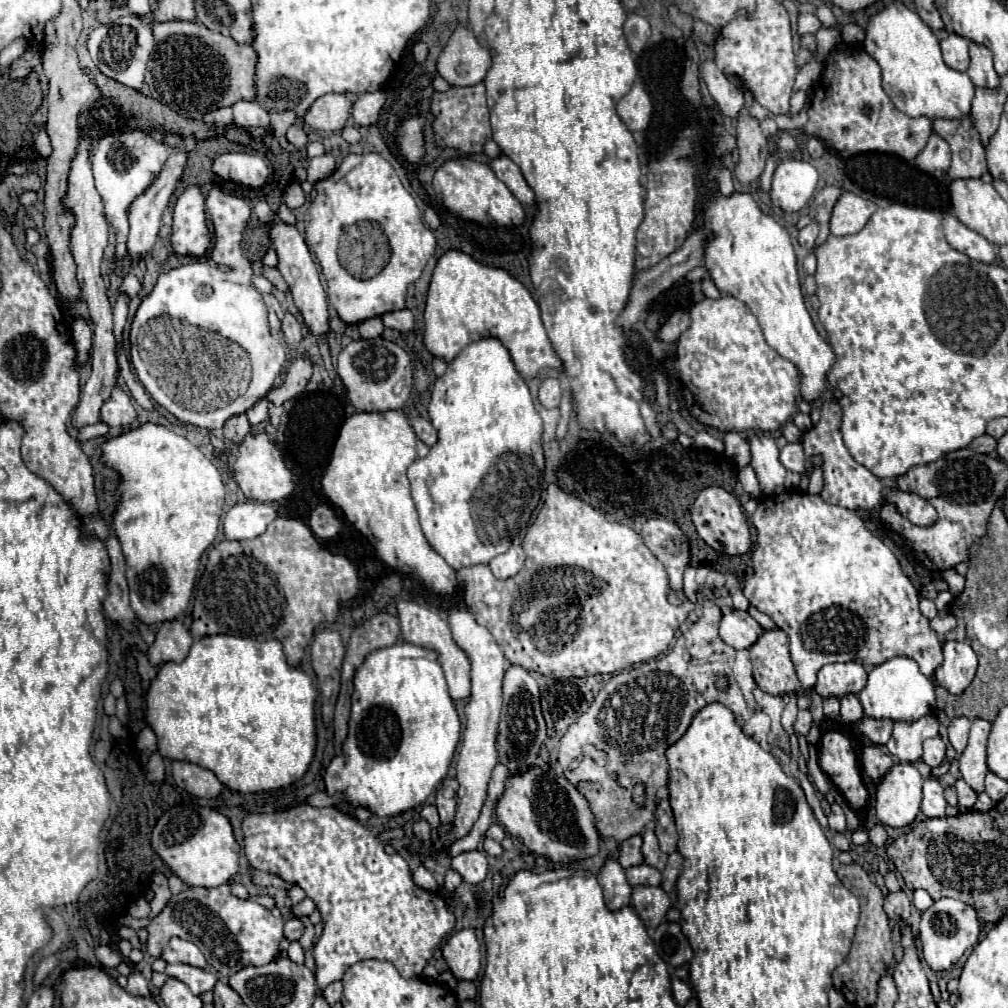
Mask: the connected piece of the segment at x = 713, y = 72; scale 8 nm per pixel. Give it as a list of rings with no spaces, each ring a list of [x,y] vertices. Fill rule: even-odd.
[[[713,59],[703,61],[701,73],[703,73],[707,89],[709,89],[711,97],[715,99],[719,111],[725,117],[735,119],[739,115],[739,111],[743,109],[743,103],[745,103],[743,101],[743,91],[727,81],[727,77],[717,69],[717,65],[715,65]]]

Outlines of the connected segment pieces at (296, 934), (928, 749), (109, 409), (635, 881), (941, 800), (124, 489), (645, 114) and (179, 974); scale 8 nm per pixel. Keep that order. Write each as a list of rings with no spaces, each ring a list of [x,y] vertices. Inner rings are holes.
[[[293,917],[293,919],[285,921],[283,937],[285,937],[287,941],[299,941],[299,937],[301,937],[301,935],[303,935],[303,923],[301,923],[297,917]]]
[[[935,737],[935,739],[927,739],[923,743],[923,761],[929,765],[929,767],[937,767],[945,757],[945,743],[941,741],[941,737]]]
[[[115,389],[111,397],[101,407],[101,421],[109,427],[125,427],[137,421],[135,407],[131,403],[131,397],[123,389]]]
[[[645,863],[627,869],[625,875],[627,875],[627,883],[629,883],[631,887],[635,887],[635,885],[653,885],[653,887],[659,887],[661,881],[663,881],[661,873],[659,873],[657,869],[651,869],[651,867],[645,865]]]
[[[925,779],[923,783],[923,803],[921,811],[927,817],[945,817],[945,797],[943,797],[945,787],[937,779]]]
[[[145,423],[139,429],[109,439],[101,449],[105,465],[121,475],[121,503],[113,523],[127,561],[125,575],[131,591],[131,607],[145,625],[159,625],[183,617],[190,609],[201,555],[217,537],[219,513],[223,511],[225,499],[221,475],[193,443],[155,423]]]
[[[637,81],[631,91],[619,99],[617,113],[629,131],[643,131],[653,113],[653,103],[641,81]]]
[[[175,963],[175,965],[167,965],[165,973],[169,977],[175,977],[179,981],[183,981],[193,995],[203,995],[207,991],[213,991],[215,983],[217,983],[217,973],[211,969],[199,969],[187,963]]]

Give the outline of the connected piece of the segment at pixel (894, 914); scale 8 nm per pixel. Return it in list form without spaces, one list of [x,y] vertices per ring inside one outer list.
[[[903,891],[899,893],[889,893],[885,899],[885,913],[889,919],[895,921],[907,921],[911,915],[911,901]]]

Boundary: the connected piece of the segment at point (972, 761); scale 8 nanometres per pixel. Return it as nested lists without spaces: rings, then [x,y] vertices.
[[[975,719],[973,725],[971,725],[969,743],[967,743],[963,755],[959,757],[961,775],[963,775],[963,779],[967,781],[967,785],[975,793],[983,793],[983,789],[985,789],[985,775],[989,773],[989,769],[987,769],[987,755],[985,755],[985,745],[987,745],[989,731],[991,731],[991,723],[989,721]]]

